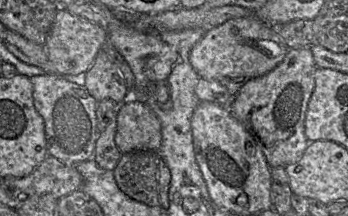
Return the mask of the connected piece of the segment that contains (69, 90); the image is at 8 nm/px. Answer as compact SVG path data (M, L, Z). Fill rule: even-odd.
M45 73L30 77L33 84L34 106L42 116L45 127L46 147L51 155L67 165L93 158L97 130L97 101L83 85L83 76L60 76Z

